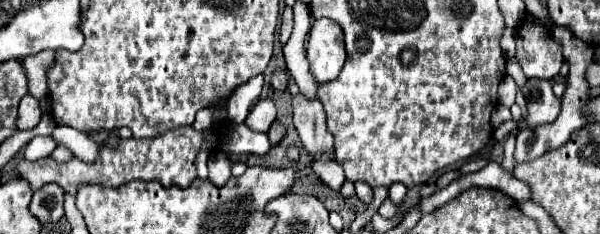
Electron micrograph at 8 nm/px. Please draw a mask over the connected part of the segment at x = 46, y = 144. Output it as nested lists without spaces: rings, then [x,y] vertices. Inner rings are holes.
[[[35,135],[27,145],[25,145],[25,153],[23,157],[29,161],[37,161],[37,159],[45,159],[51,155],[51,151],[57,147],[55,139],[51,135]]]

